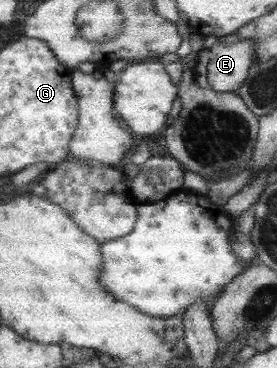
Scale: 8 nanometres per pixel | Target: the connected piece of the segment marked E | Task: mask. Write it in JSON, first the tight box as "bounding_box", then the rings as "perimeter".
{"bounding_box":[192,39,253,92],"perimeter":[[[241,39],[231,43],[215,41],[210,48],[197,52],[192,64],[195,82],[215,92],[234,92],[252,66],[253,41]]]}

